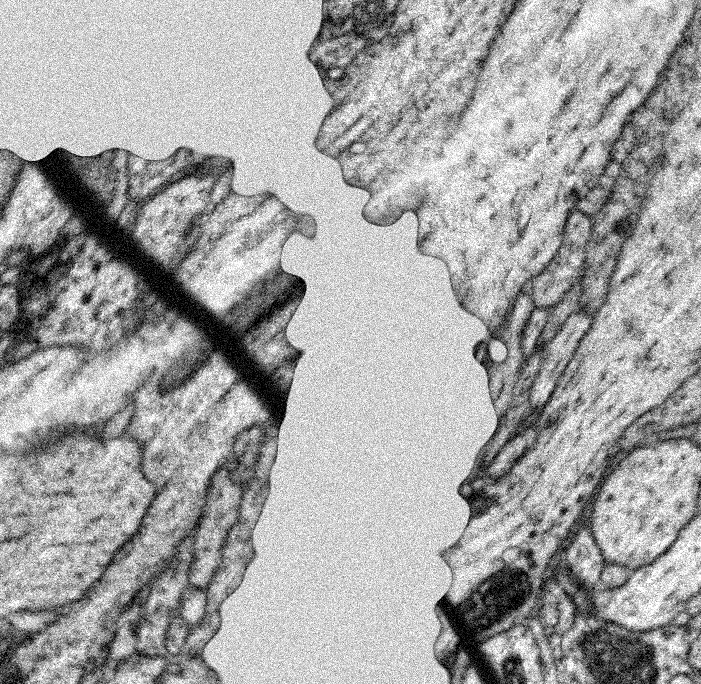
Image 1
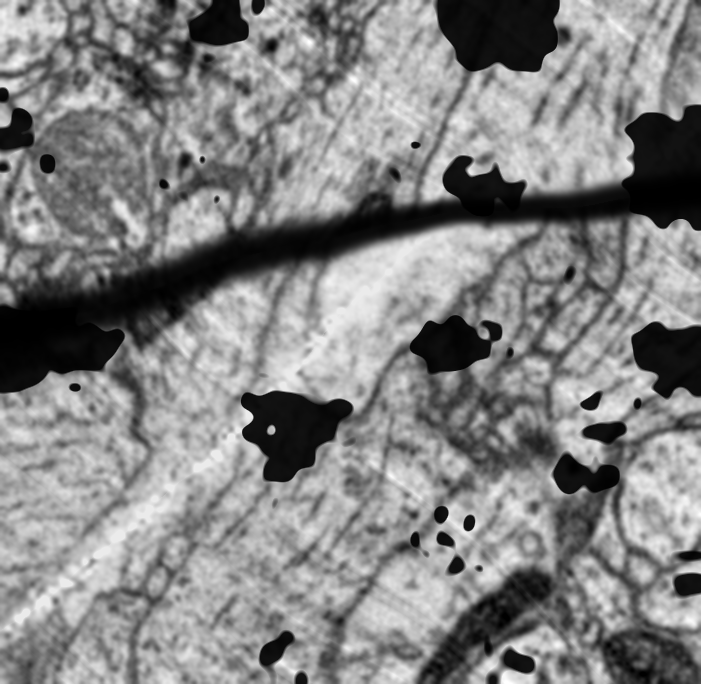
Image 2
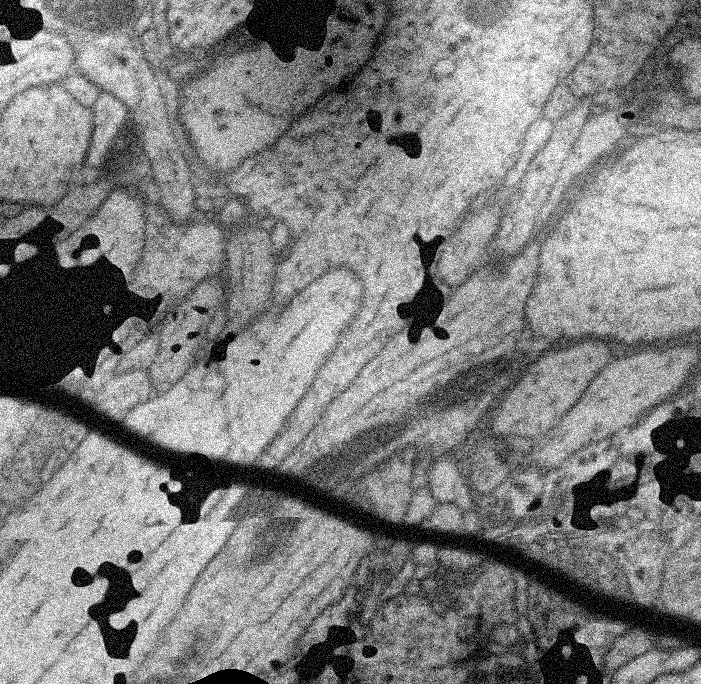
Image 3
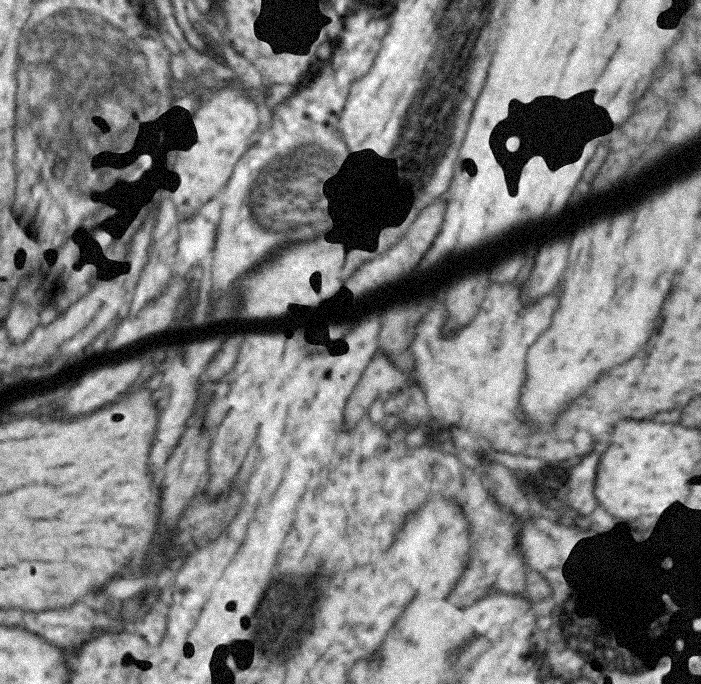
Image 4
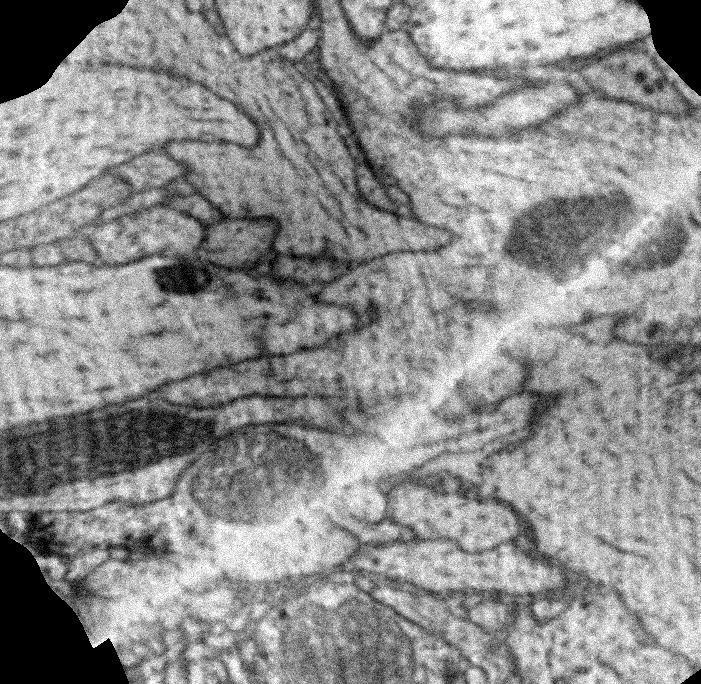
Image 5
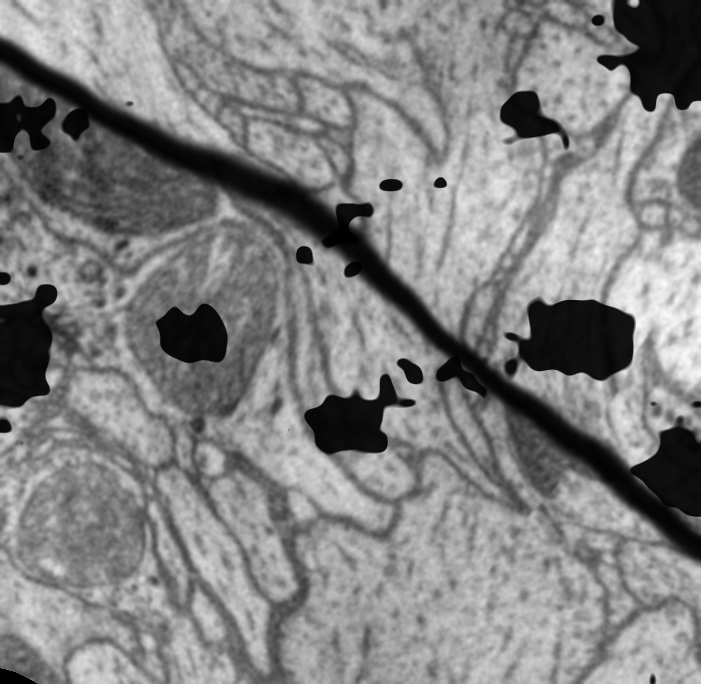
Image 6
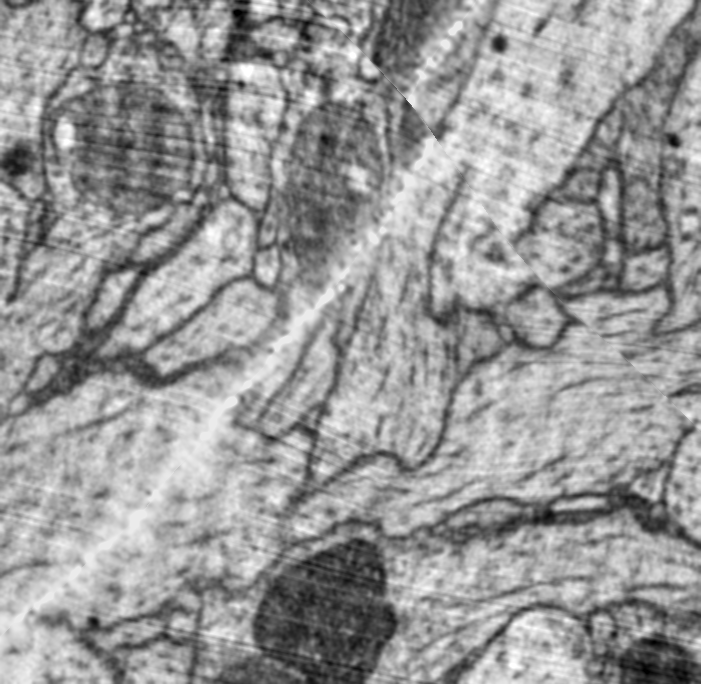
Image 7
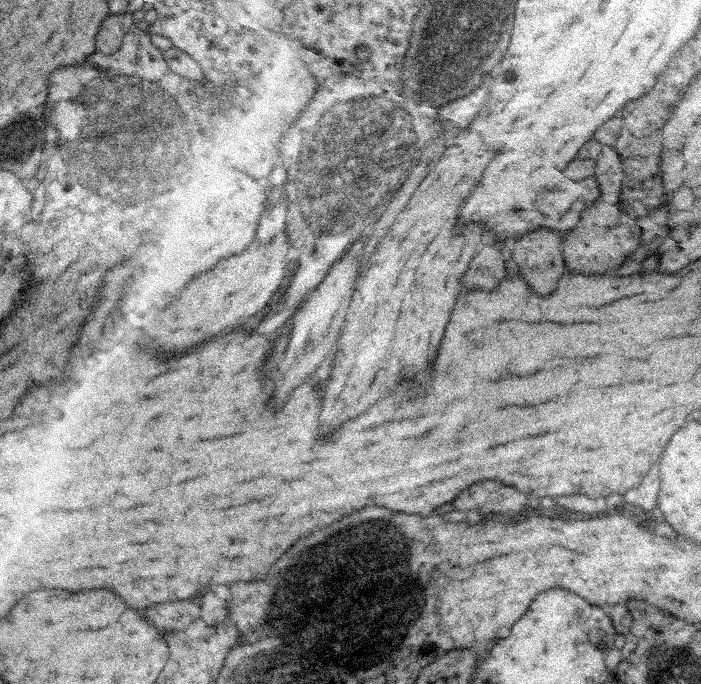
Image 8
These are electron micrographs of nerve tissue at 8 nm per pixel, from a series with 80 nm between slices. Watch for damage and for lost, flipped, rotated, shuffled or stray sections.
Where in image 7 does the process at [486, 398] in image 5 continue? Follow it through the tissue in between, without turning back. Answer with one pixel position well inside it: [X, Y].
[320, 368]

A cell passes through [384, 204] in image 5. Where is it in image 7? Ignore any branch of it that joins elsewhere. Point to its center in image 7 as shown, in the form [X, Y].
[492, 512]

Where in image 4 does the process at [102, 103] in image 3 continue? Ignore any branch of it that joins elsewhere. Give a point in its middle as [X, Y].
[581, 497]

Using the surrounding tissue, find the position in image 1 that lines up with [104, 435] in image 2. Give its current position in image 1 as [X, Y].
[121, 474]

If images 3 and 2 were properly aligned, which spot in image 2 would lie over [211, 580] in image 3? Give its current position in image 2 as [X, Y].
[455, 78]

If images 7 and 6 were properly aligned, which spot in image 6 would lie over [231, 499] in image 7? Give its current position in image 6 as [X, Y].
[455, 523]

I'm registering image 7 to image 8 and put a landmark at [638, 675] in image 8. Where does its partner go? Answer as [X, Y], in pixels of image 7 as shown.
[622, 678]

